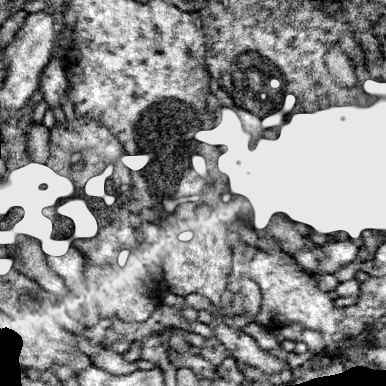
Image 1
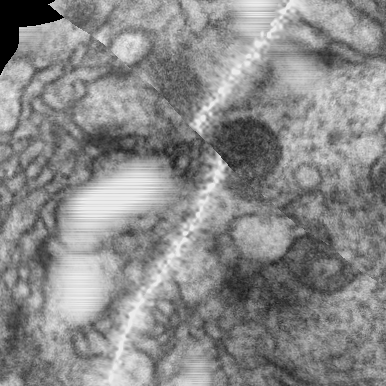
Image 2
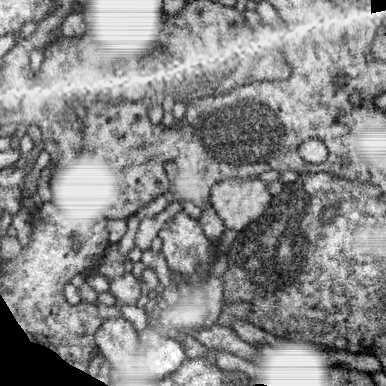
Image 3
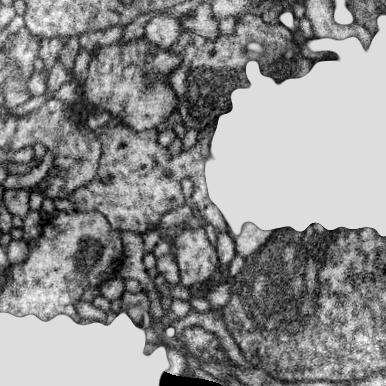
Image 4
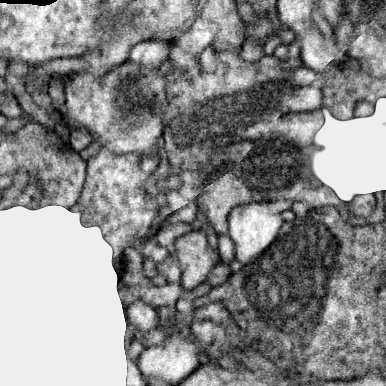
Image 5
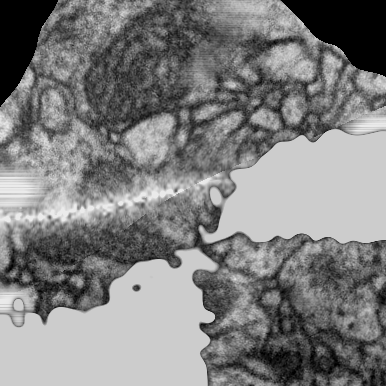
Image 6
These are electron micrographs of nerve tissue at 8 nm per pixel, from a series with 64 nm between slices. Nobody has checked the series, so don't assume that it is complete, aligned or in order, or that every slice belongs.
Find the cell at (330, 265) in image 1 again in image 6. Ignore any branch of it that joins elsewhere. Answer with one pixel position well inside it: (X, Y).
(294, 105)

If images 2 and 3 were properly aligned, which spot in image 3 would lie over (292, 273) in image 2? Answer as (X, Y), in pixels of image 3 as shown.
(275, 230)

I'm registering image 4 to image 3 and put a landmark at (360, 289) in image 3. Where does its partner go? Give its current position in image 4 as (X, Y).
(368, 316)

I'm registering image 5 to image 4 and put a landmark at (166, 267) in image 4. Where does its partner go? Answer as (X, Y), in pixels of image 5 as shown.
(167, 271)

